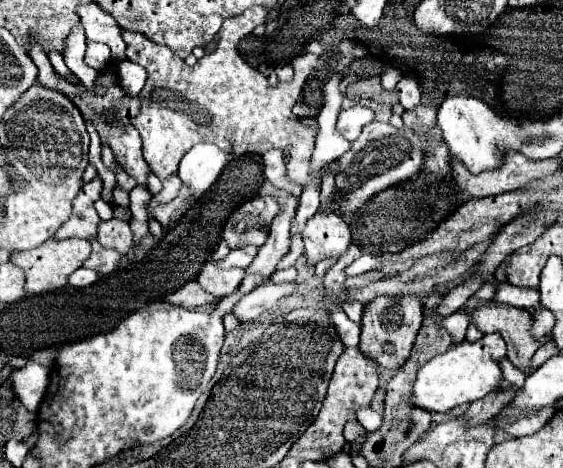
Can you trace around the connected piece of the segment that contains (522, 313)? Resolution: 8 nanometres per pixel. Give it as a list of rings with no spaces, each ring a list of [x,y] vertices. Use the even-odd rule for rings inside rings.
[[[493,299],[473,309],[471,325],[481,333],[501,333],[507,343],[507,359],[521,371],[531,363],[531,353],[543,345],[543,341],[531,341],[531,337],[527,337],[527,329],[531,327],[527,309],[503,305]]]

